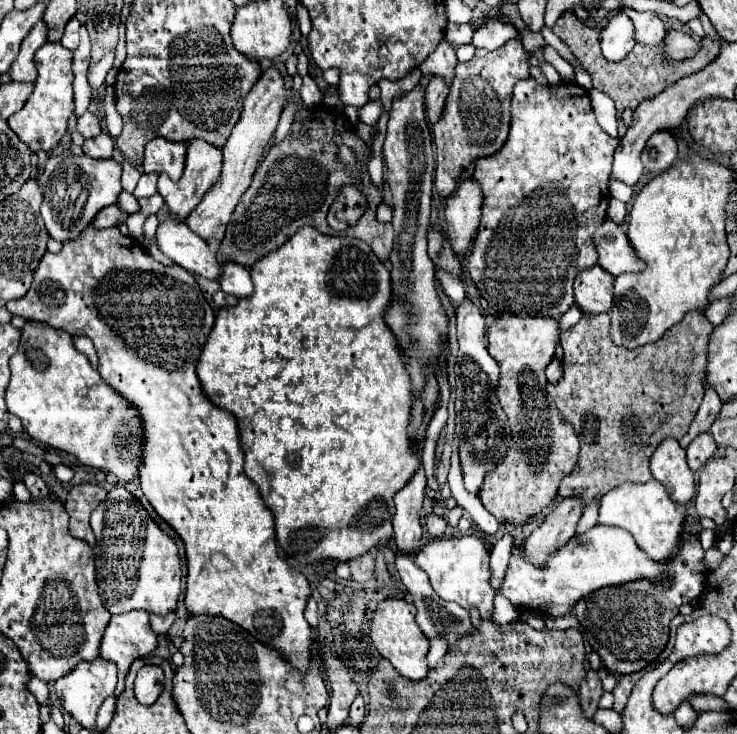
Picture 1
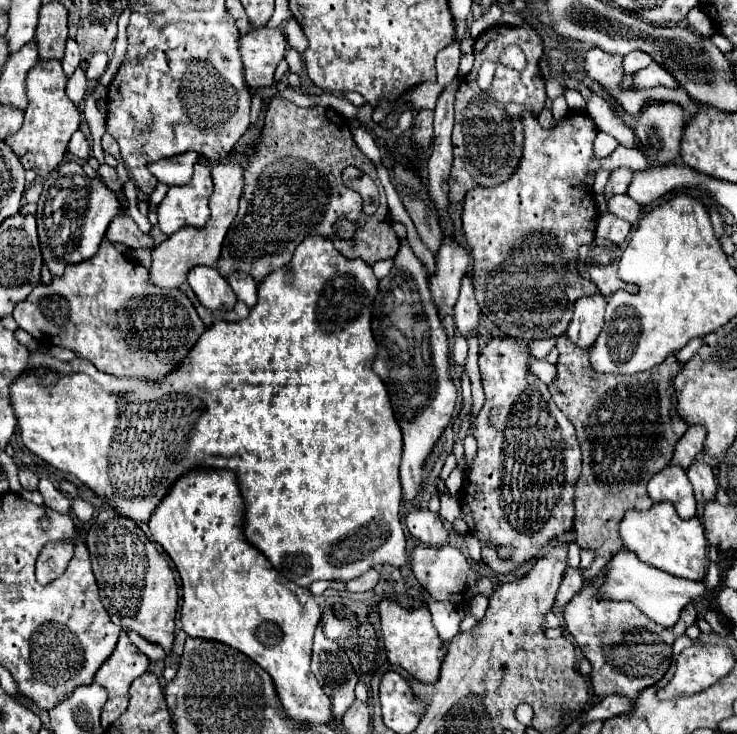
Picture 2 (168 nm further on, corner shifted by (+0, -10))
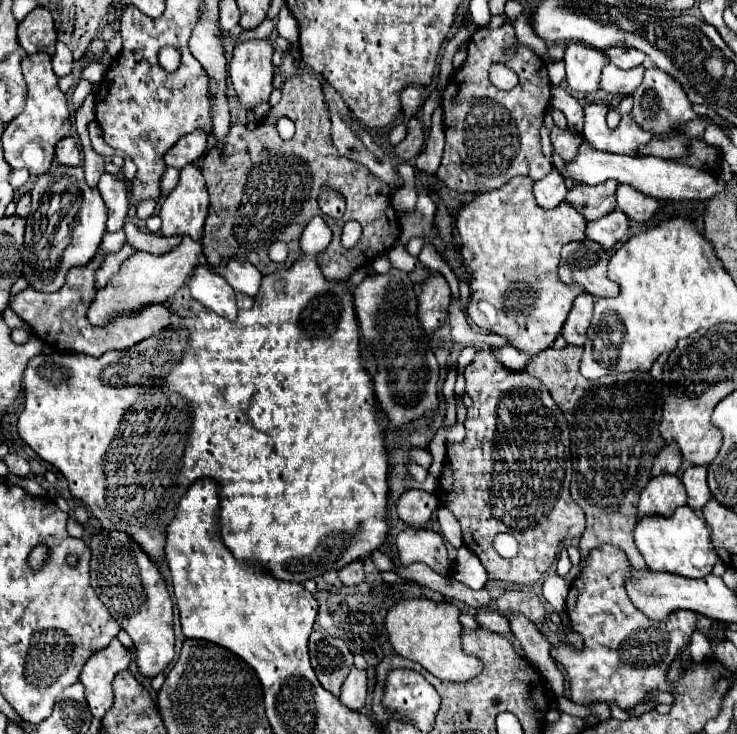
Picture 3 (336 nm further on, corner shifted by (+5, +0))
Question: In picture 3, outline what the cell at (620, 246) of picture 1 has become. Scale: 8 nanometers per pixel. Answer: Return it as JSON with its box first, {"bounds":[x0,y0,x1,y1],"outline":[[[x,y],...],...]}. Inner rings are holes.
{"bounds":[559,239,619,297],"outline":[[[583,239],[569,243],[561,251],[559,275],[565,283],[579,283],[593,297],[615,297],[619,285],[607,277],[607,263],[611,251],[605,251],[599,243]]]}

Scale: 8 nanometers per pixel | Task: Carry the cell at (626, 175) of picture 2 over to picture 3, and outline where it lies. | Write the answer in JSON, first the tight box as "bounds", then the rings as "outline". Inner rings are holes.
{"bounds":[565,179,617,221],"outline":[[[613,179],[599,185],[575,185],[565,199],[577,207],[587,221],[593,221],[615,209],[615,189],[617,181]]]}

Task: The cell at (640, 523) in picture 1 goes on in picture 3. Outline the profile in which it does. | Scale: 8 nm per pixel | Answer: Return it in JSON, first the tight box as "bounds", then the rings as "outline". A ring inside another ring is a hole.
{"bounds":[633,505,717,579],"outline":[[[689,505],[675,509],[671,517],[645,515],[643,519],[637,521],[633,529],[633,537],[635,537],[637,549],[641,551],[651,571],[669,571],[683,577],[699,579],[709,575],[717,561],[717,553],[711,545],[711,537],[705,521]]]}

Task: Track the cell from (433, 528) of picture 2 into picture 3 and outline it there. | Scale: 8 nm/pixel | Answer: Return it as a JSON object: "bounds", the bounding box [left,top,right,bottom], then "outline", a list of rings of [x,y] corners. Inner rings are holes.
{"bounds":[397,489,439,527],"outline":[[[409,489],[401,495],[397,503],[397,515],[403,523],[411,527],[425,527],[437,507],[439,507],[439,501],[435,493],[421,491],[421,489]]]}

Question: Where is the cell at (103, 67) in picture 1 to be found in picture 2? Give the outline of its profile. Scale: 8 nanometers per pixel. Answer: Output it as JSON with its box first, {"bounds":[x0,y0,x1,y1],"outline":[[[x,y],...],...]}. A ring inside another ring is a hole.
{"bounds":[86,51,108,83],"outline":[[[102,51],[102,53],[94,53],[88,61],[88,69],[86,69],[86,77],[90,83],[96,83],[100,79],[100,75],[104,73],[108,65],[108,55]]]}

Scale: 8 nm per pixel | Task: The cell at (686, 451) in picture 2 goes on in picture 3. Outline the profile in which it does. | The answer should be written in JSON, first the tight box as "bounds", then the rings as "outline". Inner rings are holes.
{"bounds":[653,443,683,475],"outline":[[[667,443],[657,455],[657,461],[653,461],[653,475],[677,473],[681,467],[683,467],[683,457],[679,453],[679,447],[675,443]]]}

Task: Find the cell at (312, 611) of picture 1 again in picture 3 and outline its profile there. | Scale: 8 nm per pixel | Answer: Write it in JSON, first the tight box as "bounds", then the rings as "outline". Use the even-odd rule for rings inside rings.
{"bounds":[309,631,353,697],"outline":[[[313,631],[309,637],[309,653],[319,683],[339,697],[341,685],[353,667],[353,653],[349,647],[337,637]]]}

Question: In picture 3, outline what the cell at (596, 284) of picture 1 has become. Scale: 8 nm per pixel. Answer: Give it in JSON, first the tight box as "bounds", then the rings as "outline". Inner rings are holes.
{"bounds":[561,293,595,345],"outline":[[[581,293],[573,301],[573,309],[569,311],[569,317],[561,329],[561,335],[569,345],[583,345],[587,341],[587,329],[593,317],[593,305],[595,301],[589,293]]]}

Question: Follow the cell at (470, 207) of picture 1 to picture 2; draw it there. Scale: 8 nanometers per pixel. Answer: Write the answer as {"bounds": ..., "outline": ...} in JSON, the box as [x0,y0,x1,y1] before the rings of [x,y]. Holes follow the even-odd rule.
{"bounds":[430,239,470,317],"outline":[[[446,239],[446,243],[442,243],[436,255],[436,271],[430,277],[432,299],[442,317],[452,313],[460,291],[460,281],[466,275],[468,265],[470,265],[468,251],[458,243]]]}

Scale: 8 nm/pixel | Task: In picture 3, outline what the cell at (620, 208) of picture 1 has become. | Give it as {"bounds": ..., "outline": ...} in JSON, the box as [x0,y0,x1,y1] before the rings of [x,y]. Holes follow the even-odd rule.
{"bounds":[587,209,629,249],"outline":[[[613,209],[609,215],[587,223],[587,237],[603,245],[603,249],[611,249],[617,241],[625,237],[629,229],[629,219],[621,209]]]}

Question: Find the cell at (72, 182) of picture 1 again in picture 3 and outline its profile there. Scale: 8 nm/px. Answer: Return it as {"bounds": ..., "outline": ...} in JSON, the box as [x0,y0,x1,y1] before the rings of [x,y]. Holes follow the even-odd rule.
{"bounds":[25,163,107,291],"outline":[[[55,163],[49,173],[41,175],[31,191],[31,213],[25,229],[25,271],[29,287],[57,291],[67,271],[75,265],[87,265],[101,245],[107,223],[107,207],[97,187],[89,187],[83,167]]]}

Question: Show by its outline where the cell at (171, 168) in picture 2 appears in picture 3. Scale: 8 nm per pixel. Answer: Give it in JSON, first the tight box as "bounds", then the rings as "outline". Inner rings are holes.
{"bounds":[165,131,207,169],"outline":[[[193,131],[185,137],[181,137],[165,155],[167,167],[183,169],[189,163],[195,163],[199,157],[203,157],[207,151],[207,133]]]}

